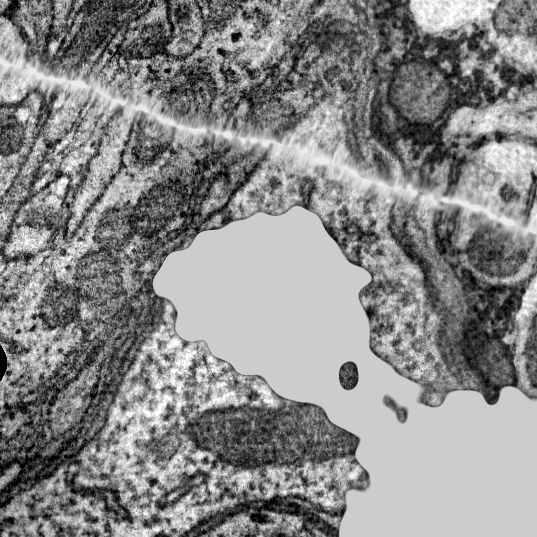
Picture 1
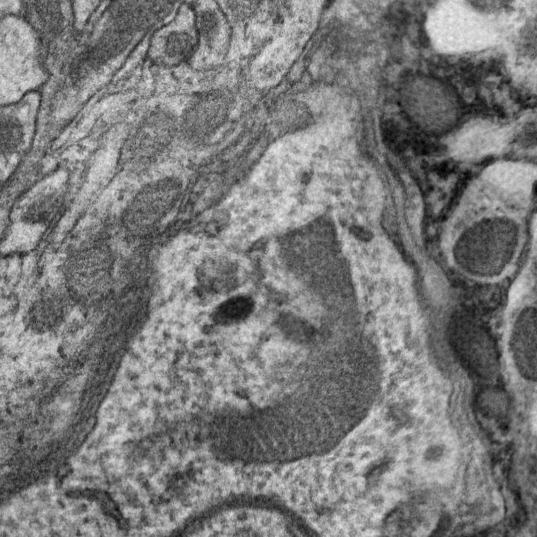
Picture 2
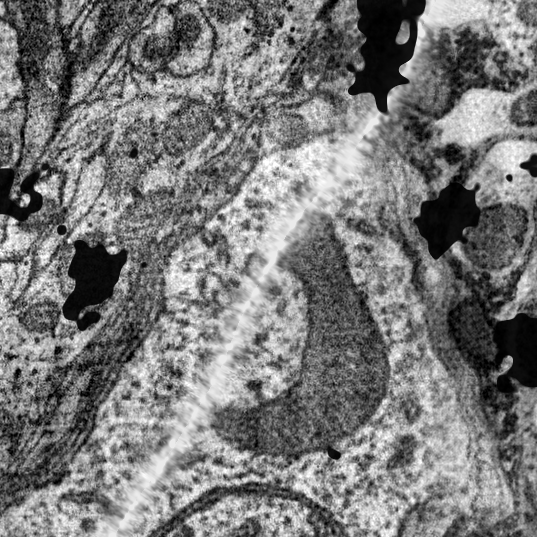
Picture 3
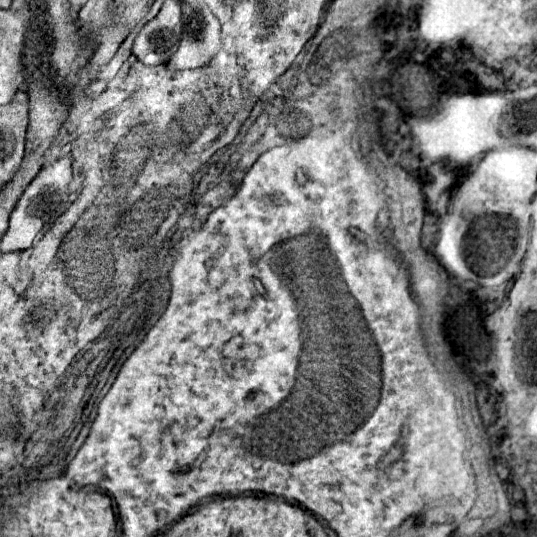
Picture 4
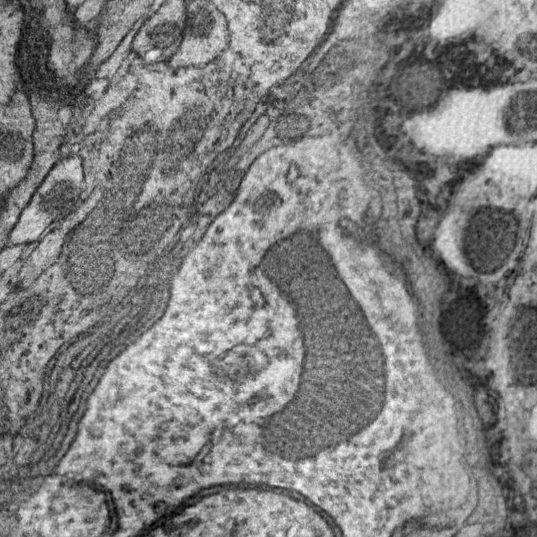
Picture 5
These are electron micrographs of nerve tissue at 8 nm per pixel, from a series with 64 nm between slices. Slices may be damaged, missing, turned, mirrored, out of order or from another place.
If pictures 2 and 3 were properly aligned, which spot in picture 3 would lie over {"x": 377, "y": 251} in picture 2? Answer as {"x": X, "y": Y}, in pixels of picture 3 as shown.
{"x": 376, "y": 241}

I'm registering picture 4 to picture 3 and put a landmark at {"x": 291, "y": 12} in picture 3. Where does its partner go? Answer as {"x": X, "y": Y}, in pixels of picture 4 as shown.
{"x": 295, "y": 4}

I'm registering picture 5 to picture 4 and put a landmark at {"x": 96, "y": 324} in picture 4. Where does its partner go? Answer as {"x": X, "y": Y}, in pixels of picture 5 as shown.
{"x": 86, "y": 319}

